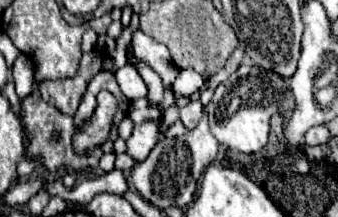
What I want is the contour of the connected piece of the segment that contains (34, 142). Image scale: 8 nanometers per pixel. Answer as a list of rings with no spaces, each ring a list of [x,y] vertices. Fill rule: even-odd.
[[[33,90],[23,102],[21,102],[21,118],[25,122],[27,128],[27,138],[29,138],[29,146],[27,152],[35,158],[39,158],[49,170],[57,170],[61,166],[65,168],[73,168],[73,170],[81,170],[85,166],[97,166],[99,164],[99,156],[81,156],[75,152],[73,148],[73,134],[75,134],[75,118],[65,116],[61,110],[57,110],[55,106],[47,104],[41,94],[37,90]],[[53,132],[61,134],[61,142],[53,140]]]

